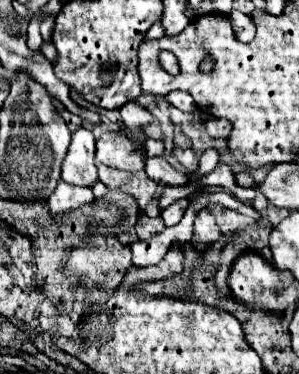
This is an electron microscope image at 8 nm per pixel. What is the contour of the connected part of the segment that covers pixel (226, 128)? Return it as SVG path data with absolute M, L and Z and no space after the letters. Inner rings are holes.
M213 117L205 123L205 127L212 137L228 137L232 131L231 123L225 118Z

